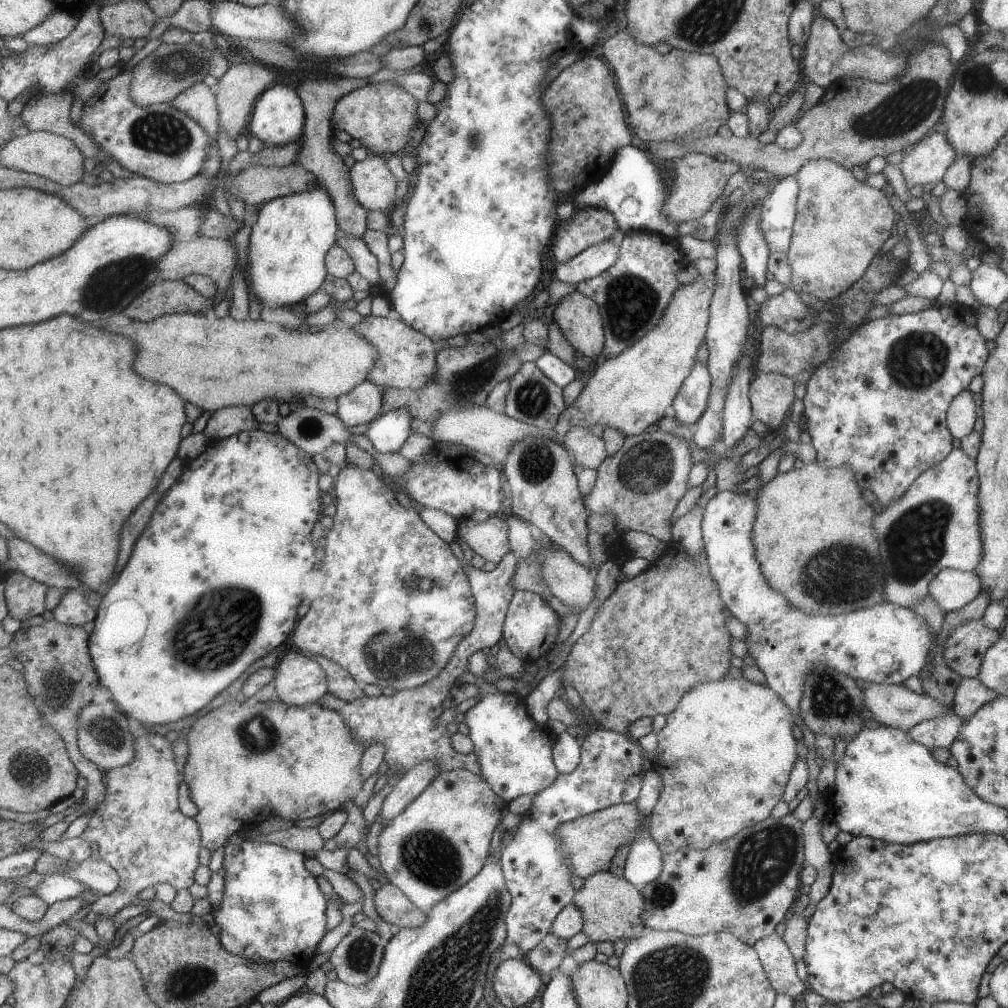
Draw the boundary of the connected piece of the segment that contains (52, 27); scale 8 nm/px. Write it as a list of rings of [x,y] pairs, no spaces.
[[[58,10],[50,20],[24,36],[30,45],[46,45],[58,43],[66,39],[78,27],[80,20],[76,14]]]

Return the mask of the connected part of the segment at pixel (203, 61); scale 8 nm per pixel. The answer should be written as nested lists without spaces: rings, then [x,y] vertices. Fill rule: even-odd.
[[[196,42],[186,45],[162,43],[146,58],[142,58],[131,72],[129,96],[136,105],[148,107],[155,103],[170,103],[175,94],[180,95],[196,82],[204,81],[209,76],[209,59],[211,53]]]

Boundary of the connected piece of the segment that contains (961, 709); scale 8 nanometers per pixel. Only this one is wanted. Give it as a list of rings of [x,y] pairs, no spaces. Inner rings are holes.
[[[964,677],[955,693],[951,709],[960,719],[964,720],[972,717],[980,706],[991,702],[997,696],[994,690],[984,686],[977,677]]]

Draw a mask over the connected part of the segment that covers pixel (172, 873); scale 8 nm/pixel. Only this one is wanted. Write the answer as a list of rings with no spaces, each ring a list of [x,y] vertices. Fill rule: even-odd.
[[[144,734],[136,739],[135,760],[124,767],[108,771],[108,793],[103,804],[92,812],[93,818],[84,835],[90,843],[96,842],[100,847],[100,855],[109,864],[120,870],[123,876],[123,886],[112,895],[104,895],[92,905],[92,910],[84,919],[93,926],[97,926],[100,917],[116,917],[124,907],[128,907],[135,897],[149,886],[168,884],[177,892],[187,890],[195,883],[196,870],[201,866],[200,851],[203,848],[201,828],[195,818],[187,818],[180,812],[178,804],[178,774],[176,762],[170,742],[165,736]]]

